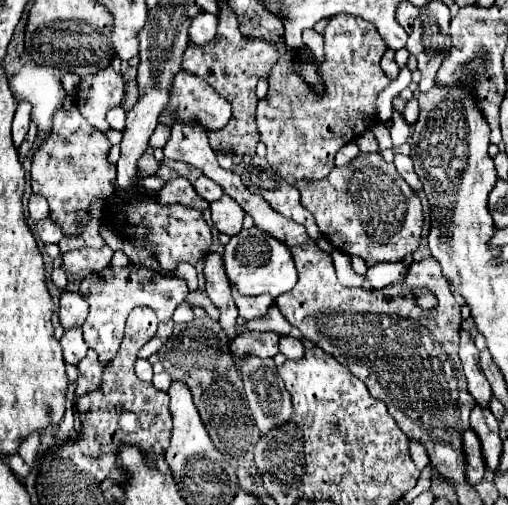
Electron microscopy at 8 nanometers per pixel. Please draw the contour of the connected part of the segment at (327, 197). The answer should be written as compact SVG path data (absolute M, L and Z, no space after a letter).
M380 152L358 154L348 166L334 168L320 182L298 182L296 188L302 194L302 206L310 210L322 234L342 252L354 254L366 260L368 266L378 262L400 262L406 254L420 248L420 234L424 228L424 212L418 194L396 172L396 166L386 162Z

